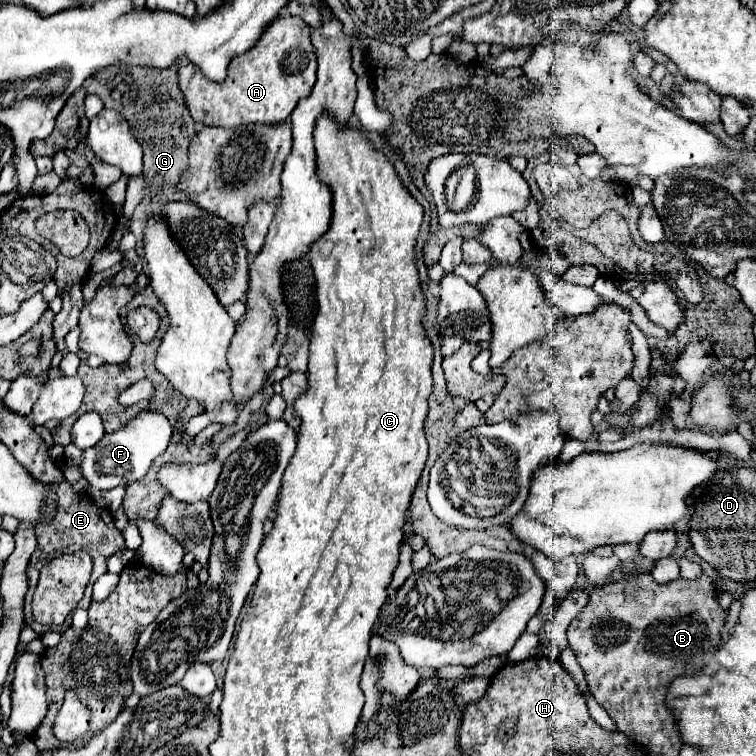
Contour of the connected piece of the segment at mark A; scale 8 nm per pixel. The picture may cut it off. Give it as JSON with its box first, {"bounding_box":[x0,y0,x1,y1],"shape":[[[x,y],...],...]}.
{"bounding_box":[178,15,316,127],"shape":[[[280,15],[262,31],[260,39],[248,53],[232,59],[224,83],[212,83],[210,79],[206,79],[206,75],[194,63],[186,63],[184,67],[180,67],[178,77],[180,89],[186,97],[186,105],[198,123],[216,127],[238,127],[246,123],[280,123],[290,117],[290,111],[298,105],[300,99],[304,99],[312,91],[316,81],[316,53],[310,43],[310,27],[300,17]]]}

